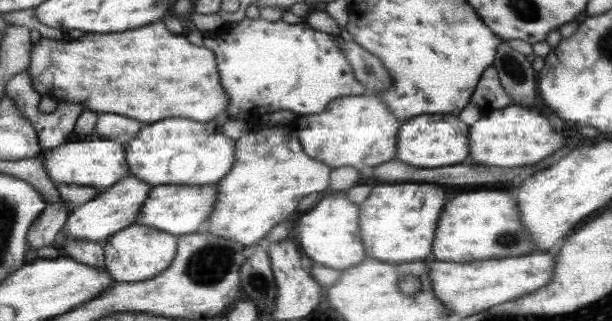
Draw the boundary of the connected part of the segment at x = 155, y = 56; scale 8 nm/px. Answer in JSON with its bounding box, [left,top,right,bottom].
[27,22,229,122]

